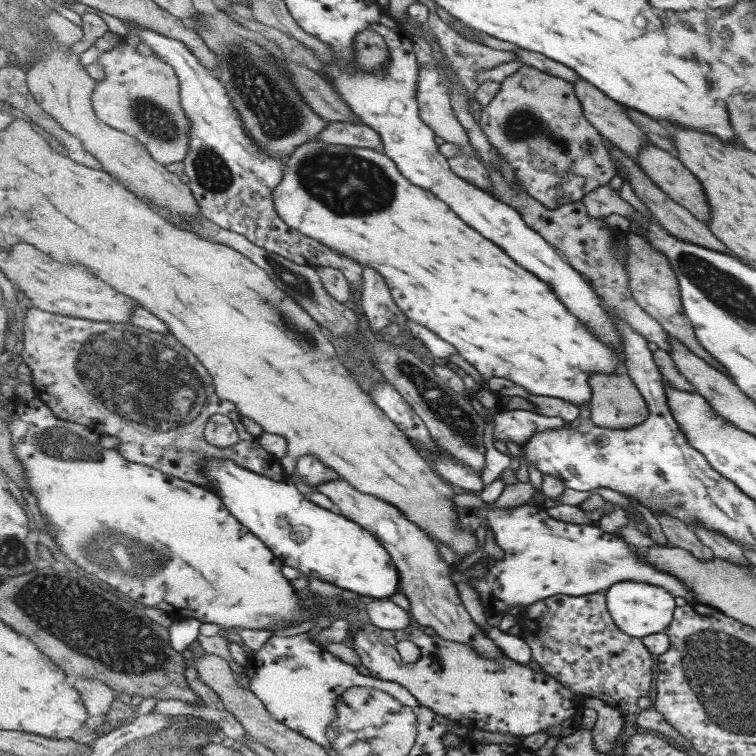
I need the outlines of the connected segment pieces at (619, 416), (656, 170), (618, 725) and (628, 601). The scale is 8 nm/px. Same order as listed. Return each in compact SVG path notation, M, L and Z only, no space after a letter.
M623 370L617 373L596 372L591 378L593 400L589 408L595 424L605 428L633 429L649 418L650 408L631 375Z
M649 144L640 152L638 164L675 202L688 208L695 217L705 221L712 218L704 185L700 177L687 168L668 150Z
M583 697L581 700L584 708L592 708L596 711L597 720L592 735L595 737L595 743L598 750L609 752L621 742L621 732L623 732L624 714L616 708L609 707L601 699Z
M621 581L606 590L608 609L617 626L631 636L643 638L666 632L676 612L675 595L665 587L646 582Z

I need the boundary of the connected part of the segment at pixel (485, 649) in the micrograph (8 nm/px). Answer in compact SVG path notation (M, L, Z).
M343 478L322 482L316 489L333 502L340 514L351 517L357 524L364 525L388 549L400 571L400 584L402 592L409 601L410 614L421 627L431 627L435 630L435 634L444 637L445 640L472 644L481 656L489 658L505 656L505 652L487 637L483 628L473 622L471 613L467 612L457 592L457 586L449 576L454 568L440 556L440 549L437 548L435 540L431 540L417 524L413 524L400 508L375 495L357 490Z

